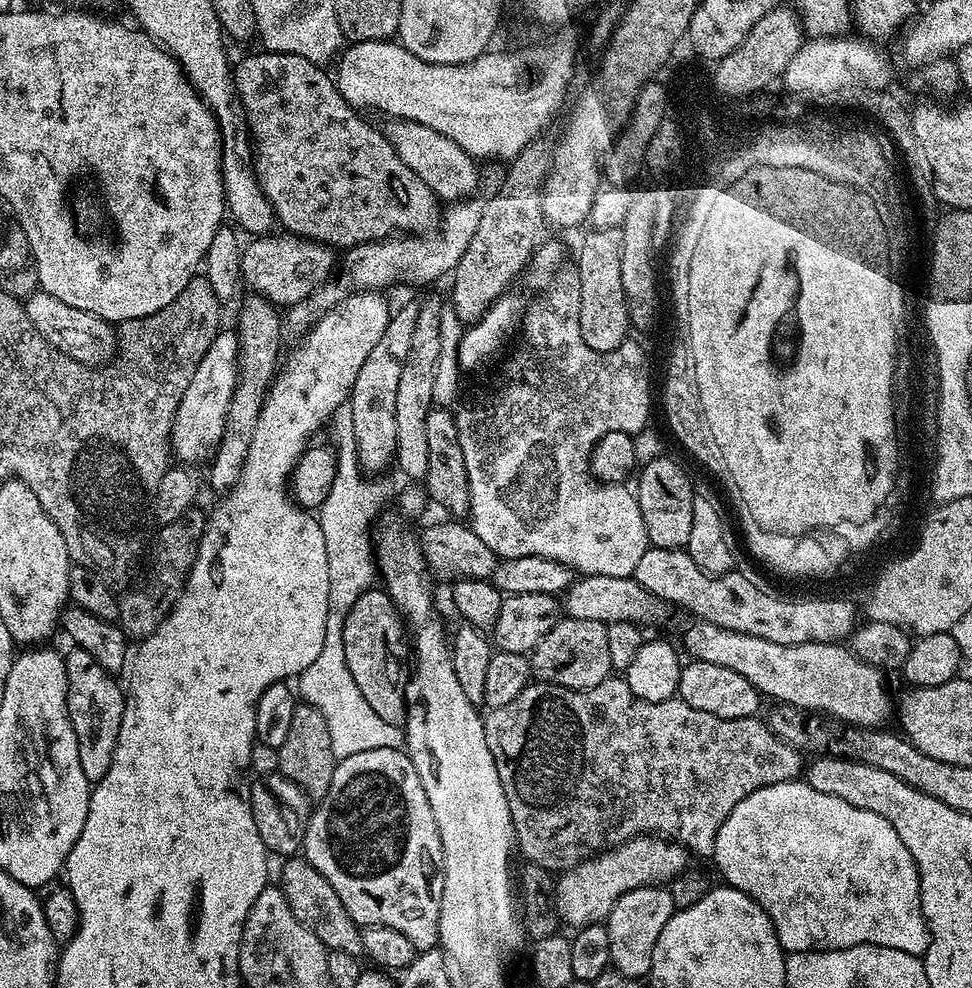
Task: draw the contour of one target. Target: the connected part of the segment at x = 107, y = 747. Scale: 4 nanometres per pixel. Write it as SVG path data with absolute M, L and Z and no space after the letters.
M73 647L72 653L64 656L66 666L66 678L68 679L68 713L70 722L74 726L74 734L78 738L78 758L82 762L82 774L86 774L89 782L101 780L106 772L110 770L112 759L116 753L119 730L122 726L124 706L126 703L126 692L116 685L117 677L108 672L86 650Z

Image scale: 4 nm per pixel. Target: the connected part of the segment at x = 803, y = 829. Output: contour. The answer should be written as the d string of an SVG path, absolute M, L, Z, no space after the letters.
M803 779L778 782L774 786L754 790L754 794L742 798L742 802L738 802L738 806L730 810L726 822L722 822L718 830L718 838L714 842L711 859L716 860L716 868L724 875L723 883L727 887L736 888L742 894L746 894L768 915L780 947L785 953L829 952L859 944L877 944L890 946L894 950L906 950L906 954L923 957L924 951L928 948L928 923L924 920L920 905L920 875L910 850L906 850L902 838L898 838L898 830L894 830L894 826L890 826L886 818L878 814L870 814L870 810L850 806L850 802L834 794L822 794L822 790L814 790L814 786L810 786Z

